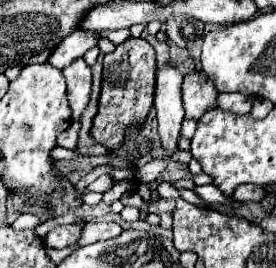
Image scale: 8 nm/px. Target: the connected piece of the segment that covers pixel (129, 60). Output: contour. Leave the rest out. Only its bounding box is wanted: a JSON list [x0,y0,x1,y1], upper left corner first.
[91,37,155,149]

